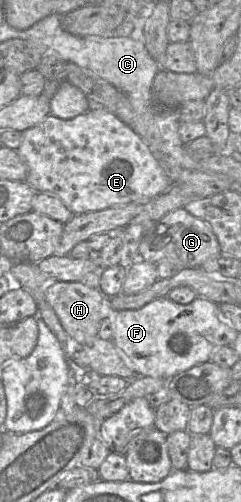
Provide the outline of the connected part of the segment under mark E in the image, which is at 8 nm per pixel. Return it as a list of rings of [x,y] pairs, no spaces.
[[[92,108],[85,114],[67,120],[49,114],[41,123],[22,132],[22,142],[17,151],[27,166],[27,177],[25,182],[27,182],[35,192],[51,193],[59,197],[73,215],[100,211],[126,204],[144,204],[165,192],[172,184],[164,169],[155,159],[141,137],[115,115],[103,108]]]

